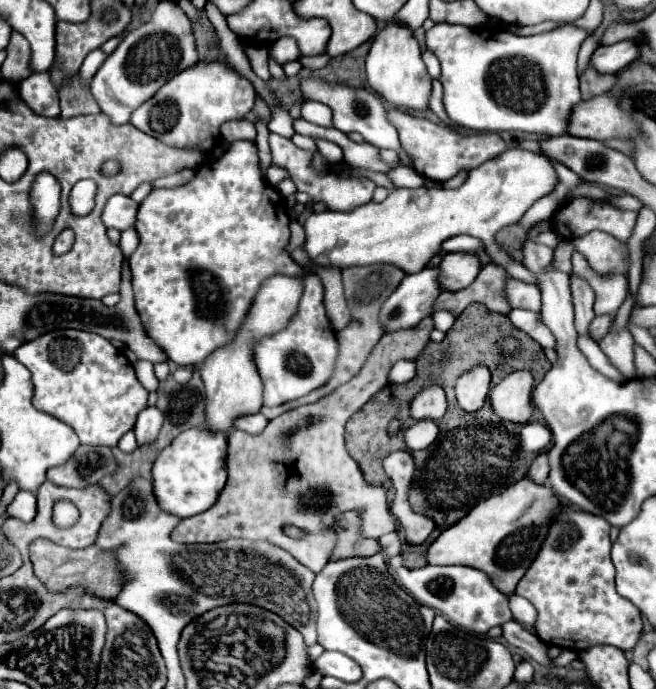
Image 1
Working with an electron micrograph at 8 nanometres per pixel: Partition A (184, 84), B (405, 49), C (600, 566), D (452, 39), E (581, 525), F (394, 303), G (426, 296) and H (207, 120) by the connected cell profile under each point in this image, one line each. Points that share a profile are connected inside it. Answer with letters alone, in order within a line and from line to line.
A H
B
C E
D
F G

